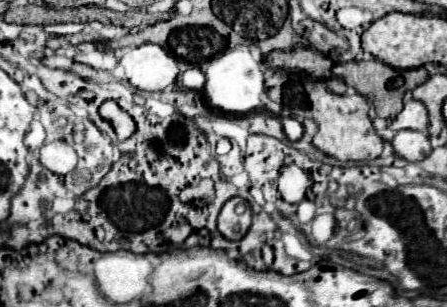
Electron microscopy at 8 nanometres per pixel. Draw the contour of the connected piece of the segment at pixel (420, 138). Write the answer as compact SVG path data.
M411 129L399 131L393 137L391 145L397 151L397 155L405 157L407 161L421 161L431 153L431 139L421 131L411 131Z

